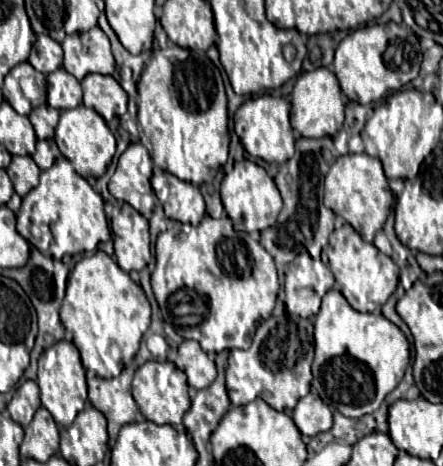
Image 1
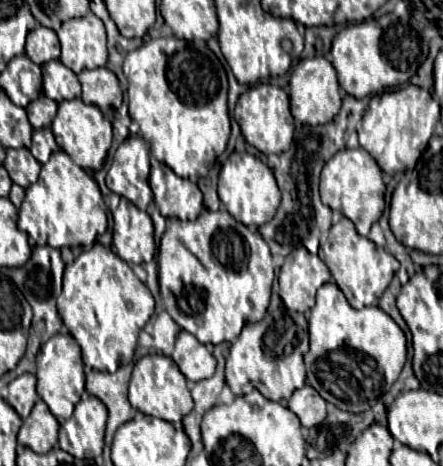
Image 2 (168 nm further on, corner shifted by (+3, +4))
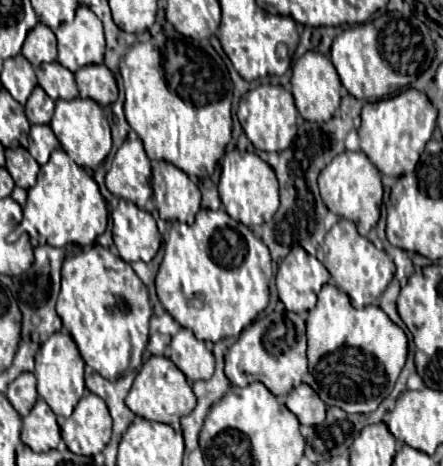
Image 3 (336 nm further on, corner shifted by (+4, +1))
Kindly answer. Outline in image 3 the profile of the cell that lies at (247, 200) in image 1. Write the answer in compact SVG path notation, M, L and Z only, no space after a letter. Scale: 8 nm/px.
M231 150L225 154L219 180L219 196L231 218L243 222L245 226L265 224L279 208L279 186L273 168L263 162L255 152Z

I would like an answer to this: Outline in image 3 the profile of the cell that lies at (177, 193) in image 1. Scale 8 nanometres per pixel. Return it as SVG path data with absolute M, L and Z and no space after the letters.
M154 160L151 168L153 201L159 217L191 226L201 206L201 192L197 184L169 162Z

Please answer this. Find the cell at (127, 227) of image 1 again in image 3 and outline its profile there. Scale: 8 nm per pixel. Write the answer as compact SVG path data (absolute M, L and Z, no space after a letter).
M119 200L119 206L113 210L111 218L113 240L119 256L125 262L142 260L149 263L161 246L161 234L155 218L147 210L141 210L127 200Z

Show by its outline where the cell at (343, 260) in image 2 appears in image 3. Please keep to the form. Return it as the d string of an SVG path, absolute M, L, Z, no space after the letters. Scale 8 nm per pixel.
M341 218L327 232L323 250L325 250L325 260L323 260L325 268L331 272L335 286L351 298L351 304L355 308L375 304L379 300L379 296L383 294L383 290L389 286L391 278L394 277L396 267L391 262L391 258L383 250L375 248L365 236L361 236L357 232L355 222L351 222L351 220Z

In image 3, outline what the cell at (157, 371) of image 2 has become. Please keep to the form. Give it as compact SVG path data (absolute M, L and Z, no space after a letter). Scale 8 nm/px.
M151 356L141 372L137 374L131 390L129 390L129 396L125 398L125 404L141 418L145 420L153 420L153 422L163 422L163 424L169 424L173 426L177 432L181 430L179 428L179 420L181 416L189 414L195 404L197 404L197 398L191 390L191 384L187 382L185 374L165 356Z

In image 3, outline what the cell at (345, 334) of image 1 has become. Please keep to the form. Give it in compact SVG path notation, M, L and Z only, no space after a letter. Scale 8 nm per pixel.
M325 284L317 294L317 306L309 312L307 318L307 358L309 358L309 380L303 376L303 382L309 384L319 398L329 404L337 406L349 414L369 414L377 410L383 398L387 398L405 366L407 360L407 336L405 332L395 326L379 306L365 306L363 310L355 310L347 298L335 284Z

